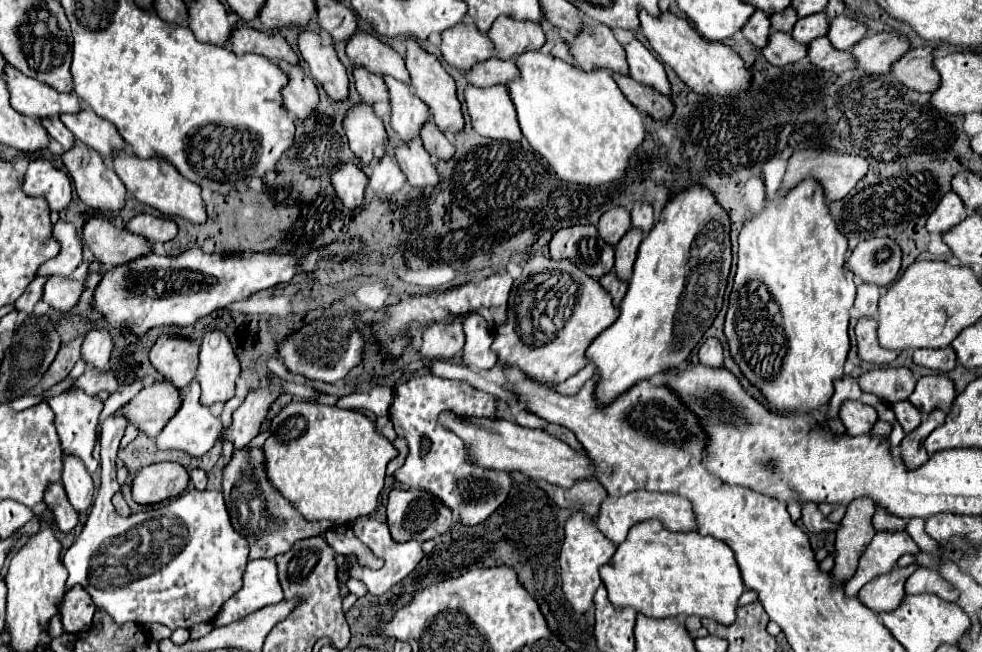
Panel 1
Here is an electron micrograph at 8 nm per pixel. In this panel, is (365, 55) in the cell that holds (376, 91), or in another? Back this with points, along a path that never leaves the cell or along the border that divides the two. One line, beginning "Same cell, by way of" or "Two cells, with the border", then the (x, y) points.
Two cells, with the border (354, 64), (365, 67), (368, 71), (371, 71), (376, 75), (382, 76)

